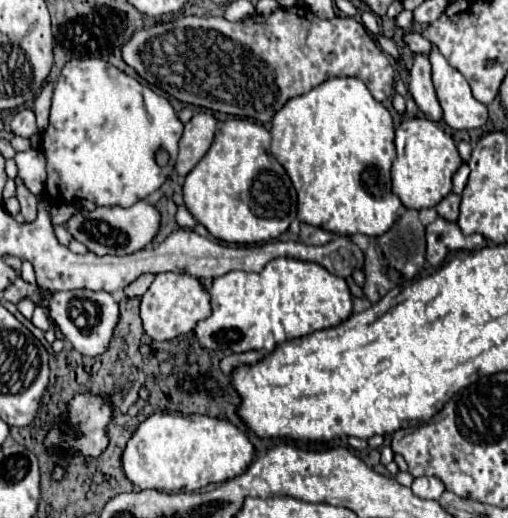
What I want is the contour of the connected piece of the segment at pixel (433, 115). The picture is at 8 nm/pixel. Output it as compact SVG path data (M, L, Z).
M416 53L414 65L410 69L410 85L408 85L416 105L420 111L424 111L432 121L438 121L442 117L442 109L436 99L436 91L432 85L432 65L428 55Z

